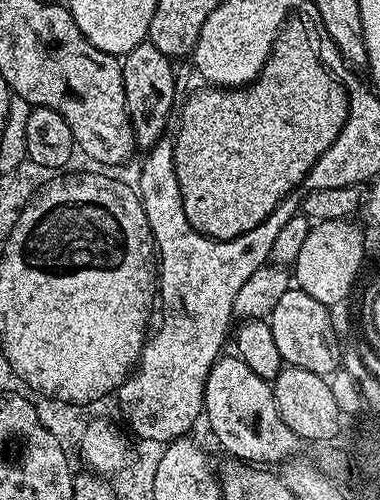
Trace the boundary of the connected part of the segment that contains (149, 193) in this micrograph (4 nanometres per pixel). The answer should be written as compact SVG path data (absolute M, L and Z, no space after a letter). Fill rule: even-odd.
M172 134L162 135L153 147L144 152L145 160L141 163L141 172L137 175L135 190L141 197L143 213L147 213L147 225L153 234L153 246L159 256L159 307L161 303L161 324L152 332L151 338L141 348L139 369L134 370L124 383L117 388L115 400L121 406L129 427L141 439L149 443L168 445L174 439L190 434L189 430L200 420L205 405L205 378L211 373L214 363L221 358L223 348L231 335L231 324L235 316L233 306L239 288L255 273L255 269L264 267L272 253L272 246L279 229L298 215L303 198L300 190L292 191L287 198L279 201L275 209L255 229L243 233L234 239L209 239L200 235L187 221L183 213L183 197L179 193L175 161L173 160Z

